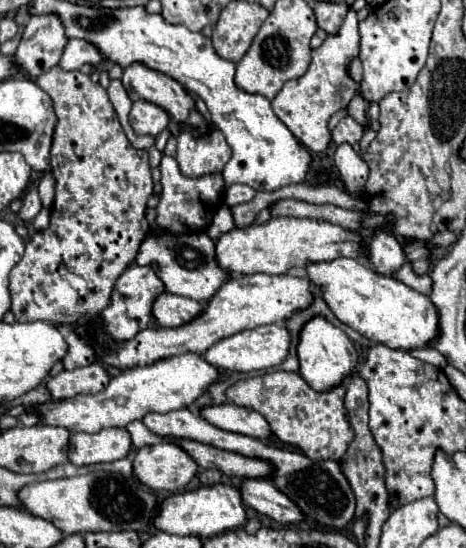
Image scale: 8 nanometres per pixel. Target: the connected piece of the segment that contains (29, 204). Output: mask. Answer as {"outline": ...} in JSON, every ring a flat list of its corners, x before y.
{"outline":[[32,184,28,194,24,196,24,204,22,204,18,214,20,214,22,220,32,220,40,212,40,208,42,208,42,202,40,202,40,196,38,196,38,184]]}

